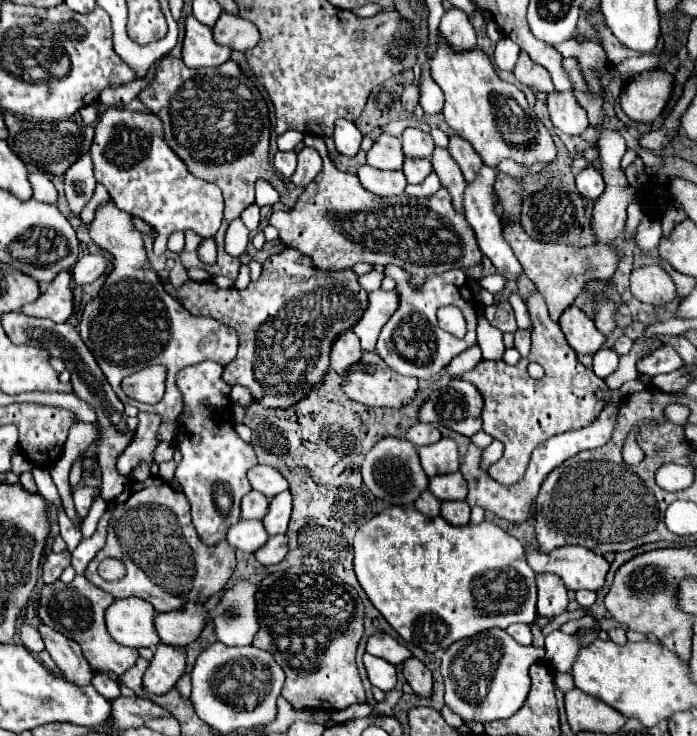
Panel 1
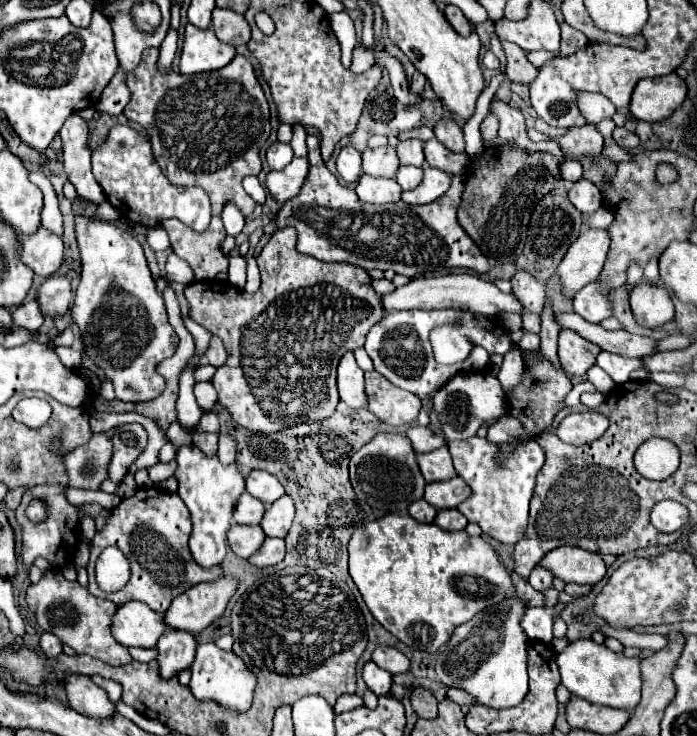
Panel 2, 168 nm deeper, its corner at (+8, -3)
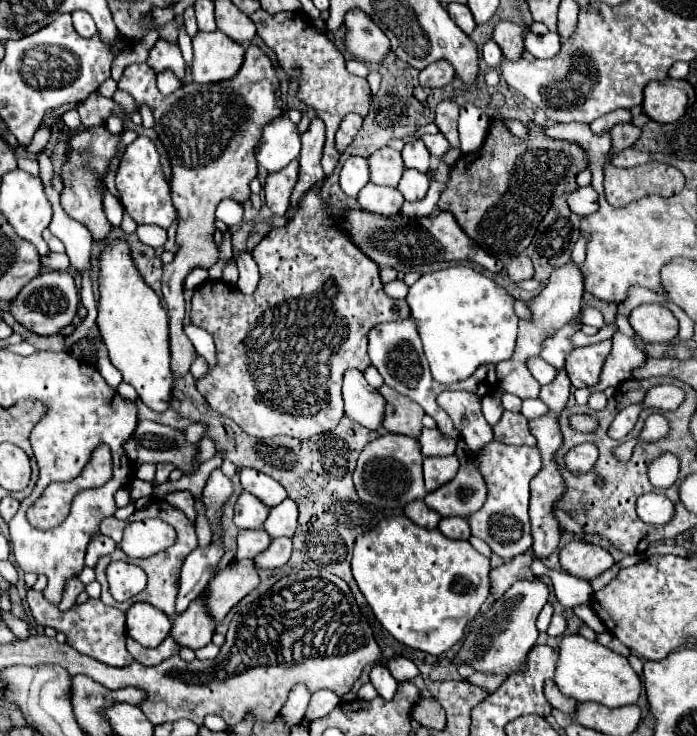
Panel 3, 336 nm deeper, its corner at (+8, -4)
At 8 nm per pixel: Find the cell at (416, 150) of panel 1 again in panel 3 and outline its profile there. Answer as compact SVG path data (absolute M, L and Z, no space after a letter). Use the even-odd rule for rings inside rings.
M421 140L405 144L405 148L401 150L401 156L403 156L405 168L415 168L419 172L429 170L429 152Z

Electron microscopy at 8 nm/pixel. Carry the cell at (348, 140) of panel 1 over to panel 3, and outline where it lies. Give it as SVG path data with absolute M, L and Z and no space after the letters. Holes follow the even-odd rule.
M349 156L341 168L341 190L357 198L359 190L369 182L369 166L365 158Z

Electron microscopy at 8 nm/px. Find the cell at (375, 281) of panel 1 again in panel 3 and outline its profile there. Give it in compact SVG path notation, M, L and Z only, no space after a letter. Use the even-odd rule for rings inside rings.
M393 280L389 284L385 284L385 292L391 296L391 298L405 298L407 296L407 286L403 280Z

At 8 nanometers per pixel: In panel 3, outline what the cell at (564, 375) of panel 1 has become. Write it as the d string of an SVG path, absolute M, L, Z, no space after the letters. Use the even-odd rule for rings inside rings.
M521 254L521 256L511 260L511 264L507 266L507 272L509 272L509 278L513 282L529 280L529 278L533 278L533 264L531 264L531 260L525 254Z

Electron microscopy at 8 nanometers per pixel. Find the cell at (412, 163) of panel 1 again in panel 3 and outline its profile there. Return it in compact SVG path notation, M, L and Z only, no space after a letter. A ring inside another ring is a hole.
M405 170L403 172L403 178L397 186L397 190L403 194L405 200L421 200L425 196L429 188L429 176L423 174L423 172L417 172L417 170Z

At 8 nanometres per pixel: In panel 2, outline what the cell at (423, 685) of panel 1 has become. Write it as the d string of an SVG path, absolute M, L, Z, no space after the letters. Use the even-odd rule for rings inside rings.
M417 687L411 693L411 705L415 713L423 719L435 719L437 717L437 699L423 687Z

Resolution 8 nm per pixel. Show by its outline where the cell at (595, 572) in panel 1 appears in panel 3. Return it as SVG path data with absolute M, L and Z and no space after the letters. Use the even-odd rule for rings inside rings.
M579 540L565 544L559 552L559 560L565 572L577 578L583 578L587 582L595 580L597 576L601 576L605 570L609 570L615 564L609 552L605 552L603 548L595 544L587 544Z

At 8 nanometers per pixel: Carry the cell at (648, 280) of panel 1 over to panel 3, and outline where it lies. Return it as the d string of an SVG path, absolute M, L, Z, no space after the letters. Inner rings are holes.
M641 304L631 316L629 324L645 342L667 342L677 336L677 320L663 304Z

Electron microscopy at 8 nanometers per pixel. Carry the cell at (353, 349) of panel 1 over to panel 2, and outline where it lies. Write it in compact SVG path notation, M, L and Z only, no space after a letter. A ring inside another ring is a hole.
M345 353L343 361L337 369L337 385L341 401L345 401L353 409L367 407L367 395L365 395L365 383L363 383L363 371L355 363L353 353Z

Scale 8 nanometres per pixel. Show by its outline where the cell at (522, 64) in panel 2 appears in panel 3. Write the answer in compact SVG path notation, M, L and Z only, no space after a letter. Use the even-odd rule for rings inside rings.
M499 22L493 32L493 40L499 44L503 56L511 62L517 62L523 56L523 40L521 40L523 28L519 28L513 22Z

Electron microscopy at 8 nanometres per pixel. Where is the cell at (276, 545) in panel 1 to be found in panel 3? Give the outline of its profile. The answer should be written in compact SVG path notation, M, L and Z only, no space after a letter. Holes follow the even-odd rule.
M275 538L271 540L271 546L263 550L263 554L255 556L255 566L257 568L279 568L287 564L291 556L291 538Z

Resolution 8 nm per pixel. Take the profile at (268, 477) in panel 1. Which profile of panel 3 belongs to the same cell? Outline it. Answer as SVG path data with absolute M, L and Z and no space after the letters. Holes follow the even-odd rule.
M243 468L241 470L241 486L245 492L251 492L253 496L257 496L265 506L273 508L277 504L281 504L285 498L287 498L287 492L285 488L273 480L271 476L259 472L259 470L253 470L253 468Z

